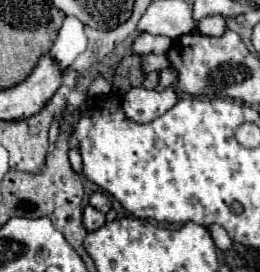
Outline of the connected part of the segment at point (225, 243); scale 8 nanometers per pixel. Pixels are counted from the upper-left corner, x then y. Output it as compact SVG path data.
M212 224L208 230L212 232L214 244L216 244L216 248L218 248L220 252L230 252L230 250L232 250L232 240L230 240L230 236L226 234L226 230L222 230L218 224Z

